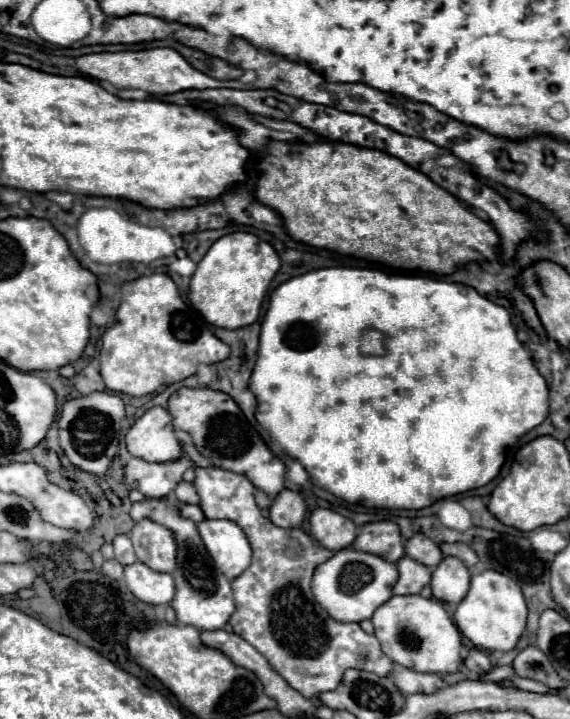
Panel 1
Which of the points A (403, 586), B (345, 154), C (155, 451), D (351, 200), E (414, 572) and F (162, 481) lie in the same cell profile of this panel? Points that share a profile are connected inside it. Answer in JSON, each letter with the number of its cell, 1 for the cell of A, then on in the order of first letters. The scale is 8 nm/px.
{"A":1,"B":2,"C":3,"D":2,"E":1,"F":4}

